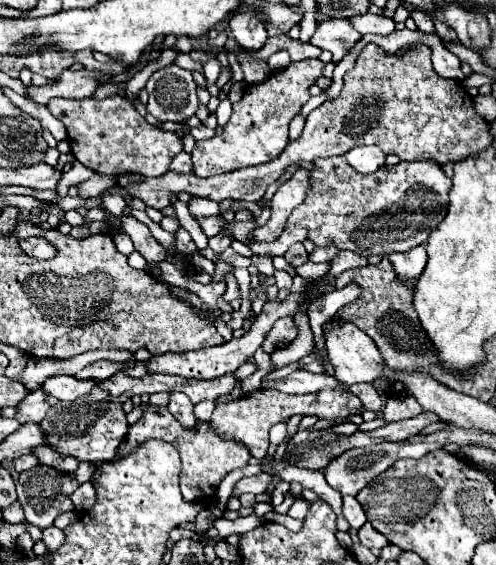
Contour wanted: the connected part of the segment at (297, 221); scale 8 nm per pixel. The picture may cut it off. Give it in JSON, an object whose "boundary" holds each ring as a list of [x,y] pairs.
{"boundary":[[[336,156],[334,160],[316,160],[312,170],[312,188],[306,200],[290,214],[282,236],[272,242],[246,242],[246,244],[256,256],[282,256],[294,242],[302,242],[306,238],[310,238],[316,246],[326,246],[334,242],[338,250],[352,250],[362,256],[408,252],[414,246],[424,244],[428,236],[436,230],[436,226],[444,220],[448,212],[450,186],[452,180],[442,172],[442,166],[434,160],[398,162],[396,166],[382,166],[378,172],[370,176],[362,176],[354,172],[342,160],[342,156]]]}

